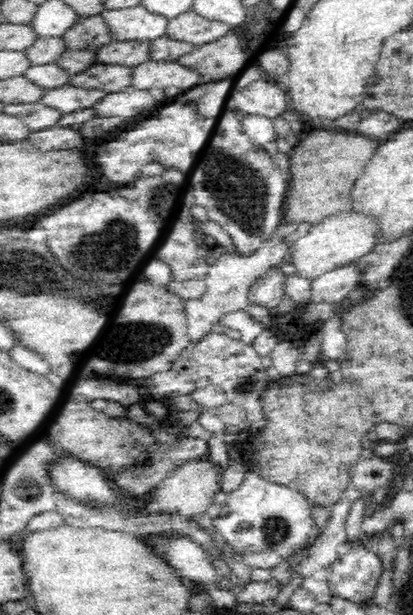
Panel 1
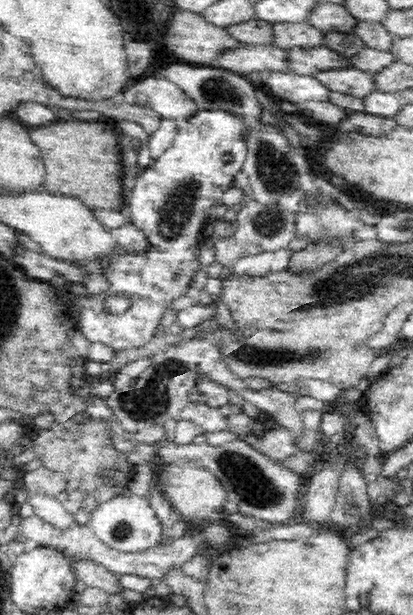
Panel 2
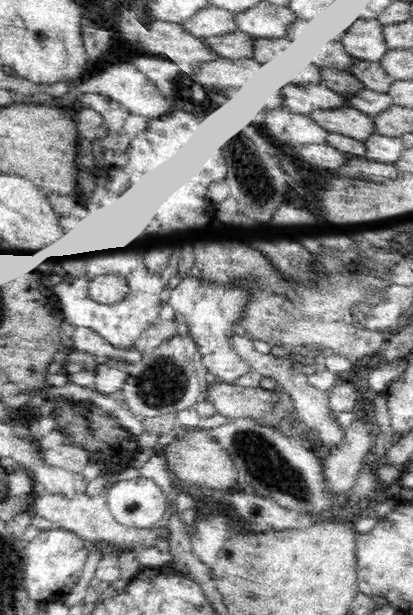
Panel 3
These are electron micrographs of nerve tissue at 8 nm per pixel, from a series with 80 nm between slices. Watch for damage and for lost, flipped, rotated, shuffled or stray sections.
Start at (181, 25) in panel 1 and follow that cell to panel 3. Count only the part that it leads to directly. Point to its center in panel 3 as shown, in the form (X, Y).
(207, 22)

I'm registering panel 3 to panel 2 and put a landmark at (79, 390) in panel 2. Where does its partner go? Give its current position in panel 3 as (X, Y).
(64, 377)

